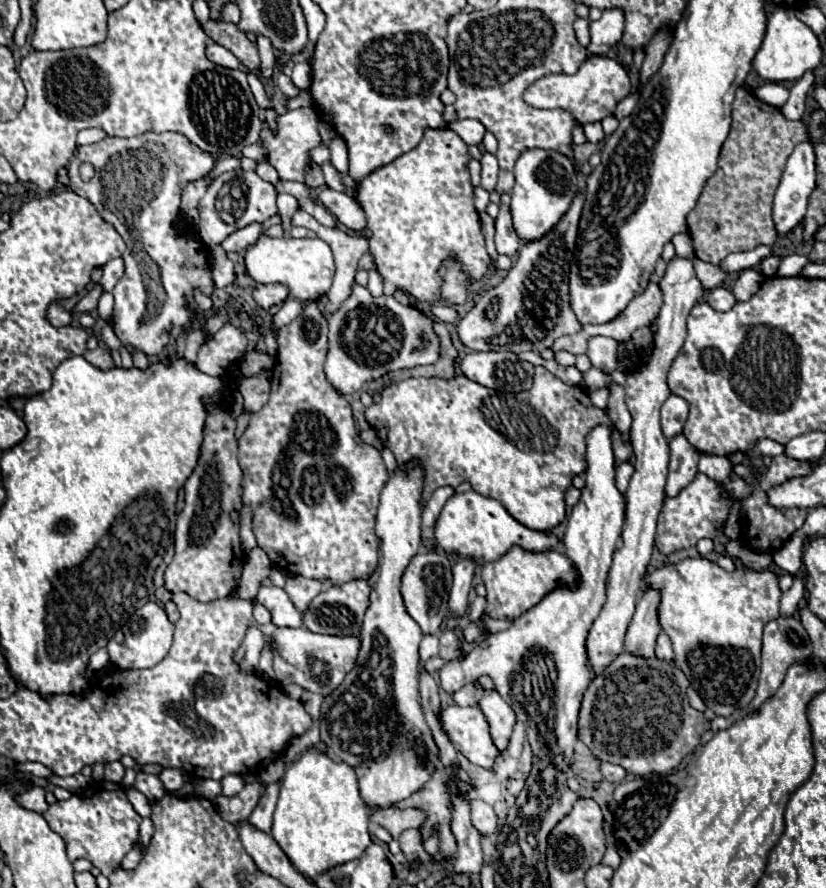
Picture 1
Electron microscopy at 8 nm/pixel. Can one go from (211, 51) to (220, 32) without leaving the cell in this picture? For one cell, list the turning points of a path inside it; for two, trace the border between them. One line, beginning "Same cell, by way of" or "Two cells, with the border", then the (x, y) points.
Two cells, with the border (209, 40), (215, 41), (218, 45), (223, 45), (228, 51), (234, 53), (240, 60), (241, 67)

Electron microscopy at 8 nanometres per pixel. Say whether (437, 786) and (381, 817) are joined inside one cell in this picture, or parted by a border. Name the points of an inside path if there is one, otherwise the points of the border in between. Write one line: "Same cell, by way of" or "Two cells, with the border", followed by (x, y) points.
Two cells, with the border (396, 808), (405, 809), (410, 807), (417, 807), (424, 809), (427, 817), (425, 818), (424, 824), (421, 826), (421, 828), (419, 828)

